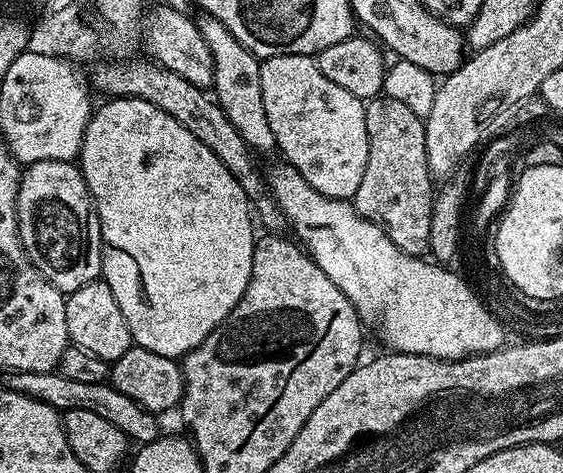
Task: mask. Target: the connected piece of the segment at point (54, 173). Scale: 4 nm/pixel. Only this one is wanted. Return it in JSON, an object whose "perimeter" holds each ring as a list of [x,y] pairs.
{"perimeter":[[[36,161],[22,171],[18,186],[18,232],[32,265],[58,291],[75,291],[101,276],[102,226],[81,166],[73,162]]]}

